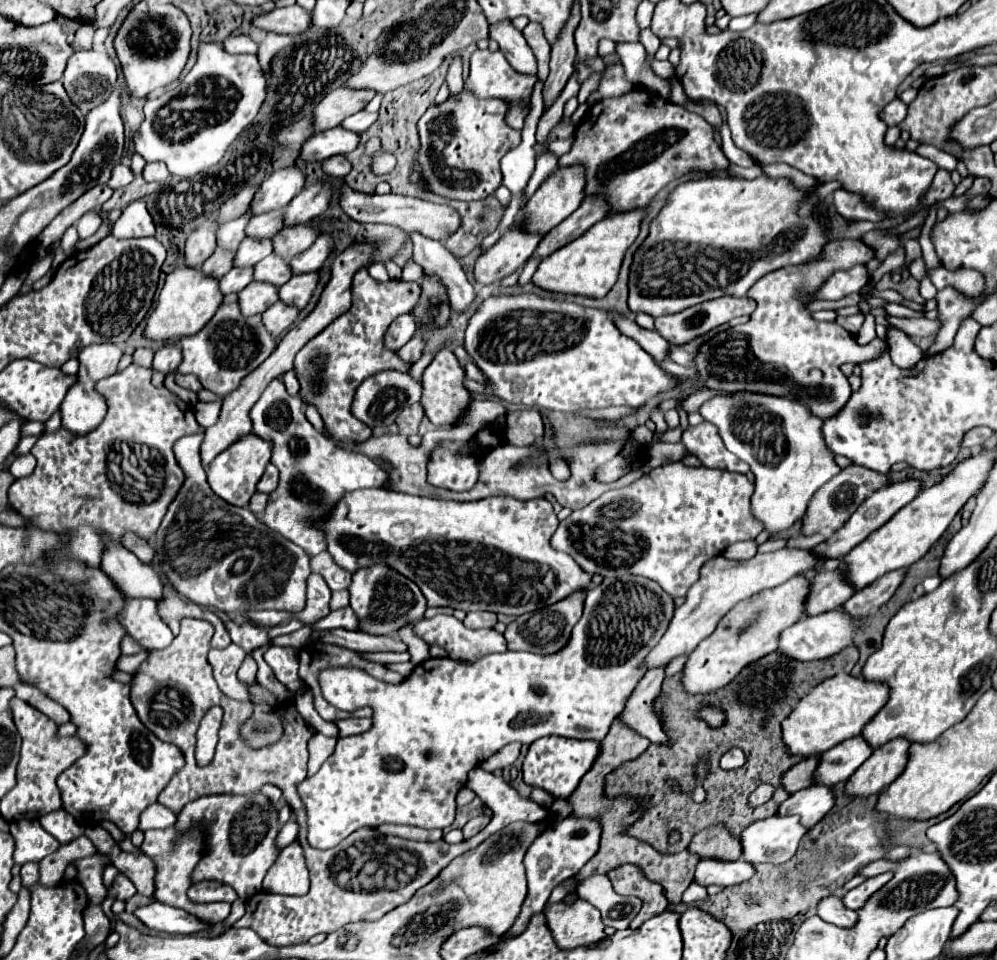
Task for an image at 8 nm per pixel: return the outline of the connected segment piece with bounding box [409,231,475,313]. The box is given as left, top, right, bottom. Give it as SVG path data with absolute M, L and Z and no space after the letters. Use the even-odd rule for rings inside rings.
M417 231L409 233L413 241L413 259L423 267L425 273L435 273L441 277L449 291L451 307L457 313L463 313L469 309L469 305L475 301L475 289L467 281L459 261L445 249L443 243L437 243L435 239L425 239L425 235L417 235Z

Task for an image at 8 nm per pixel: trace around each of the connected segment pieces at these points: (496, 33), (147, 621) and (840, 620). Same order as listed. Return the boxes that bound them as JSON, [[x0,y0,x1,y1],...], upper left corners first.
[[489,19,537,75],[115,599,175,649],[777,609,857,661]]

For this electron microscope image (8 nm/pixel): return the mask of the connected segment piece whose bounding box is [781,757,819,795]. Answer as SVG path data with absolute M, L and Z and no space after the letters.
M807 757L801 763L793 765L785 773L785 777L781 777L781 785L785 787L785 791L789 791L789 795L791 795L791 793L795 793L803 787L809 787L813 783L813 773L811 771L815 771L817 763L819 763L819 757Z

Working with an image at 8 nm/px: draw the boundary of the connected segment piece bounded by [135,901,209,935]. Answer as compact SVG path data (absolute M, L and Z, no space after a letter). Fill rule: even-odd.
M157 901L137 907L135 917L157 933L179 931L179 933L169 933L169 935L189 935L189 933L197 933L197 931L209 927L209 925L201 923L197 917L193 917L191 913L181 911L179 907L169 907L165 903L157 903Z

